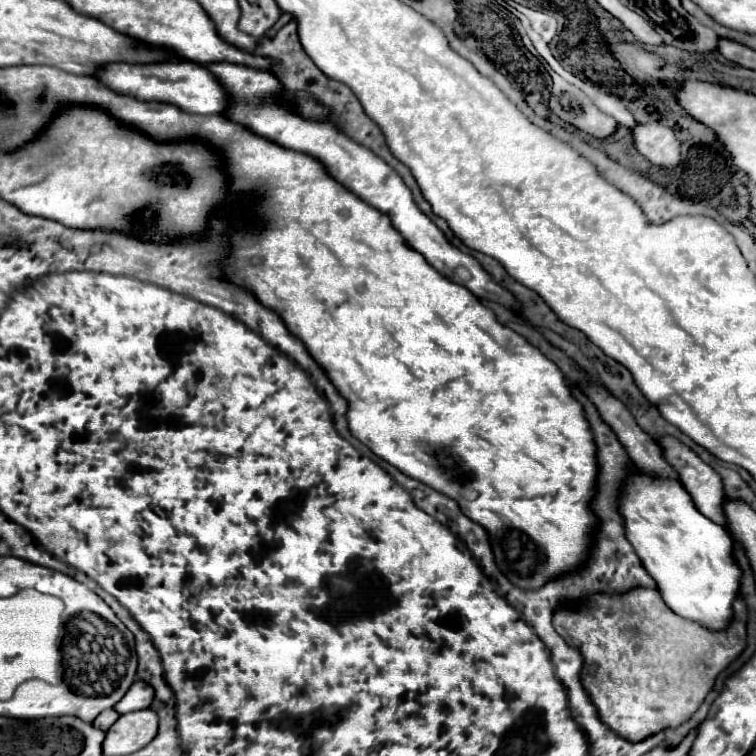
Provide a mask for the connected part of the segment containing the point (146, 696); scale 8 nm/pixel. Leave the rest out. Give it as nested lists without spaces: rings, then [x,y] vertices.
[[[135,681],[131,685],[131,689],[125,693],[125,697],[119,701],[119,705],[115,705],[113,709],[123,715],[123,713],[131,713],[131,711],[139,711],[139,709],[147,709],[153,701],[153,689],[151,685],[147,685],[145,681]]]

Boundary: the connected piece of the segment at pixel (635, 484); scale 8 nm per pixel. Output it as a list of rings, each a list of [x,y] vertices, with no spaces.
[[[641,471],[627,481],[619,511],[627,525],[627,539],[655,579],[665,605],[679,617],[699,621],[705,629],[727,629],[743,579],[743,571],[731,553],[733,539],[729,533],[695,509],[681,483],[651,479]]]

